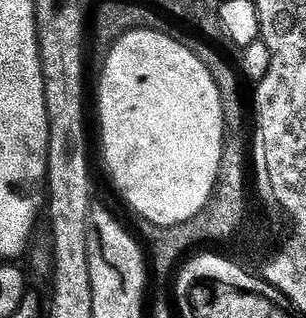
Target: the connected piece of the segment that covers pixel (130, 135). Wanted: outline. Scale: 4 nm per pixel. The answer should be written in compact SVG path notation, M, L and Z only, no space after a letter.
M135 30L129 34L124 34L114 45L107 51L108 59L104 62L104 71L100 74L100 142L104 145L104 162L108 165L108 174L112 177L112 182L116 185L118 193L124 197L124 202L136 214L141 214L145 218L145 223L154 226L177 226L186 220L190 220L194 216L198 216L198 212L202 212L202 208L210 200L210 196L216 187L218 180L218 168L222 164L222 148L224 147L224 113L222 112L222 91L219 90L217 79L210 76L210 72L202 64L202 60L198 60L198 56L194 56L194 52L190 52L190 48L186 48L178 40L171 38L169 34L160 34L157 30Z

